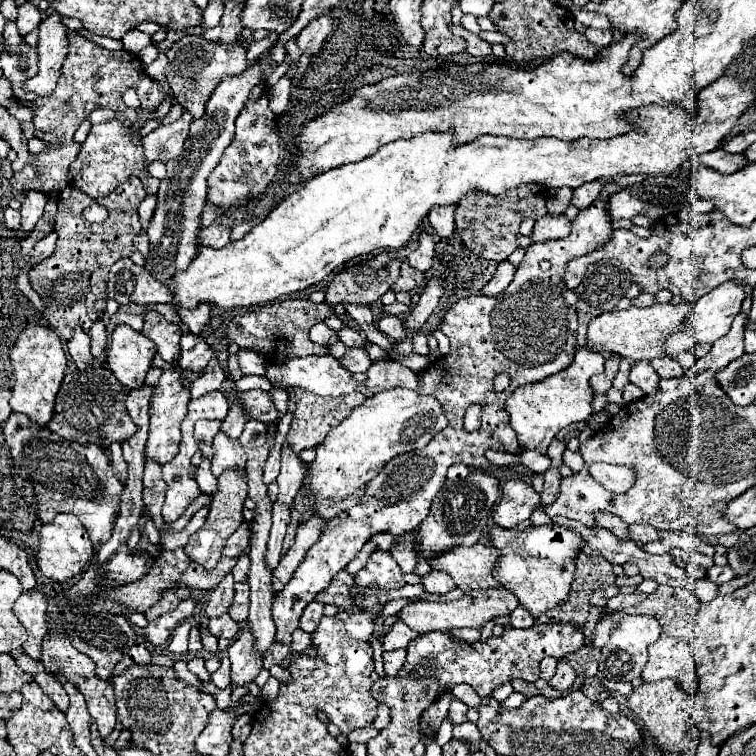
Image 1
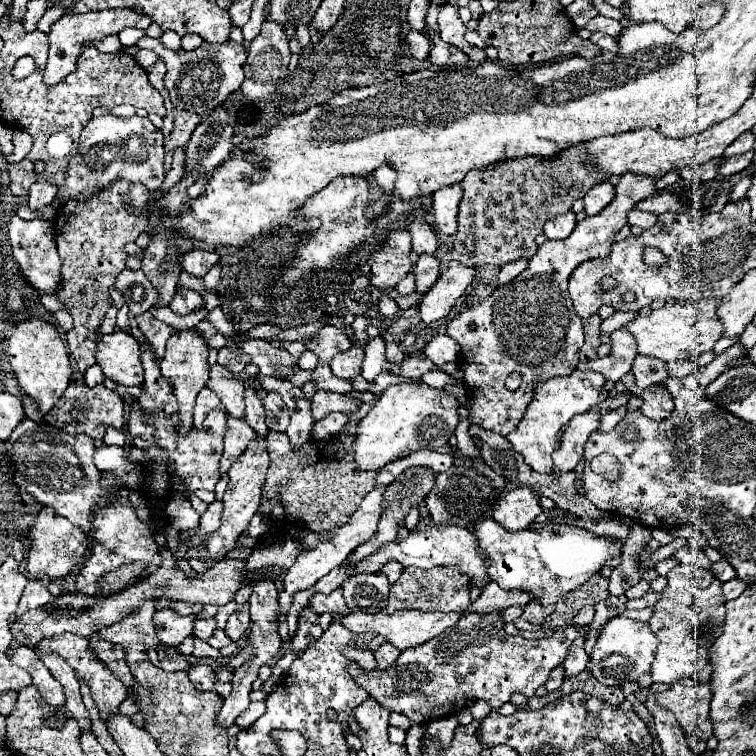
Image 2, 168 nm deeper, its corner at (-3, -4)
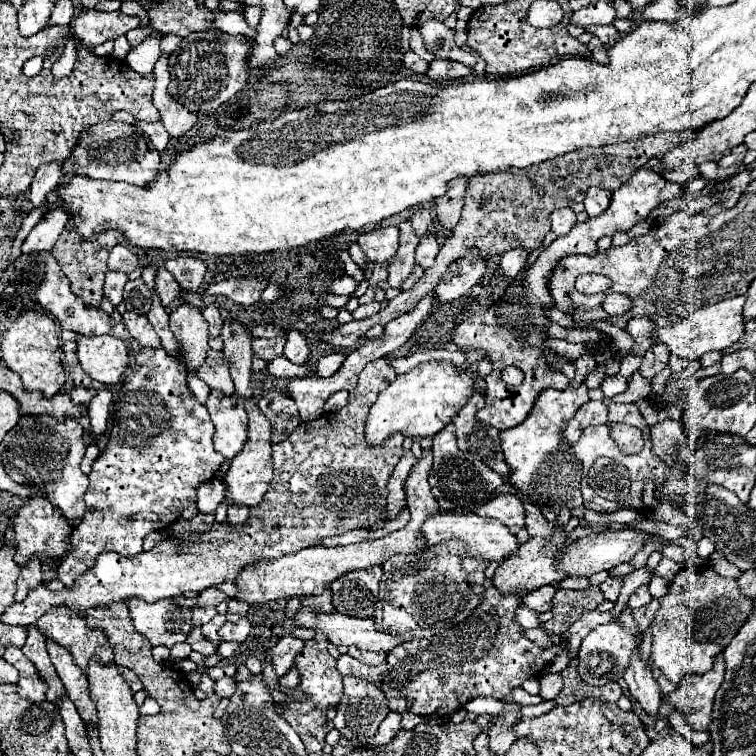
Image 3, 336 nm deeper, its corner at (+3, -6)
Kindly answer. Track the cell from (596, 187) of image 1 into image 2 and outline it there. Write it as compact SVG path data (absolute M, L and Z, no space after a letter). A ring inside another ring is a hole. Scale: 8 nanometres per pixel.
M607 181L591 187L587 191L587 195L583 197L585 199L585 213L587 215L601 213L613 201L613 197L615 197L615 185L607 183Z

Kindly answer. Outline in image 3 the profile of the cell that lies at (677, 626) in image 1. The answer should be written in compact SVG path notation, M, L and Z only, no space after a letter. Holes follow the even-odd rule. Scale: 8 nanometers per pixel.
M703 567L681 569L659 603L661 607L649 627L653 635L651 659L669 681L679 683L689 673L703 675L713 667L725 643L735 637L737 629L749 617L753 599L739 593L735 579L719 577L711 567Z

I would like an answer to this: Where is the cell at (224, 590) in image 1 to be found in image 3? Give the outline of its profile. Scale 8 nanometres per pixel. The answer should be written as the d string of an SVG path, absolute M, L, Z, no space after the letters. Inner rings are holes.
M215 615L209 623L205 623L203 627L201 627L201 631L203 631L203 635L207 637L207 639L211 639L211 641L217 641L219 643L219 637L217 637L217 629L225 623L227 619L225 619L225 615Z

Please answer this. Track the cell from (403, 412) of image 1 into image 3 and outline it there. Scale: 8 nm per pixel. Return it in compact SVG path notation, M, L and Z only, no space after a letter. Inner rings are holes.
M423 363L405 375L397 375L397 379L379 393L377 401L369 409L365 439L371 445L379 445L395 433L411 439L433 437L451 423L473 391L473 375L467 371L457 373L457 367L449 363Z

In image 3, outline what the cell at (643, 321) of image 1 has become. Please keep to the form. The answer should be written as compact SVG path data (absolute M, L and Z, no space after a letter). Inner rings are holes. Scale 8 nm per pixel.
M745 295L701 307L699 311L679 319L677 323L671 323L667 327L655 327L653 337L659 343L665 343L673 355L677 353L683 359L699 359L707 351L727 349L743 335L743 315L741 315L743 303L745 303Z

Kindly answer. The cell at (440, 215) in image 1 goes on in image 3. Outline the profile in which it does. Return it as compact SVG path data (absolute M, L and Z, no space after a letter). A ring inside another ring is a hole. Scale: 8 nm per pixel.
M465 177L453 179L449 183L447 193L441 195L439 199L435 199L435 213L437 213L439 223L445 229L453 229L455 223L459 221L461 207L463 207L463 197L465 197L465 187L467 187L467 179Z

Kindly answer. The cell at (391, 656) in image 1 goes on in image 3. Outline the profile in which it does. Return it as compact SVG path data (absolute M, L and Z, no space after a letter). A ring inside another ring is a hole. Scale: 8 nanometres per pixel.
M348 647L348 655L363 661L365 665L379 665L385 661L387 653L385 651L361 651L357 647Z

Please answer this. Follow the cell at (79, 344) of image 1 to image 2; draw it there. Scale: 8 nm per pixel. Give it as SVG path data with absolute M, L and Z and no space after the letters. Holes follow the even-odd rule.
M93 365L93 367L89 367L89 369L85 371L85 383L87 383L89 387L95 387L95 385L103 383L103 373L101 373L101 367L99 367L99 365Z

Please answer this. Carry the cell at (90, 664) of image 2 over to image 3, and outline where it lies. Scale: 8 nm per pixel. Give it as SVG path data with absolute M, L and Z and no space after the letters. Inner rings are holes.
M51 609L47 615L43 615L35 627L39 633L65 647L75 665L87 673L89 661L101 661L101 663L113 663L113 651L101 631L89 629L85 619L79 619L75 613L67 609Z

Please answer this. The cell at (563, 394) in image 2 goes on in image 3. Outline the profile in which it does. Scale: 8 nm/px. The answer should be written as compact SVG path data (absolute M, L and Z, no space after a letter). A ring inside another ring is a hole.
M581 383L579 387L567 387L563 391L545 389L541 391L527 419L515 429L507 429L499 435L503 453L505 453L505 461L513 469L511 485L519 493L527 495L531 501L539 505L549 505L555 511L563 507L575 509L583 503L581 489L579 489L582 466L579 459L573 455L573 451L565 447L561 433L567 421L575 415L575 411L590 400L588 391L585 383Z

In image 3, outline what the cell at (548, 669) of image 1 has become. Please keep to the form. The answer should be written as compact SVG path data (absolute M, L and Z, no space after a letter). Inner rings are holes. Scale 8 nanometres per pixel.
M543 673L539 677L539 683L541 683L541 697L543 699L555 699L563 687L563 677L561 673Z

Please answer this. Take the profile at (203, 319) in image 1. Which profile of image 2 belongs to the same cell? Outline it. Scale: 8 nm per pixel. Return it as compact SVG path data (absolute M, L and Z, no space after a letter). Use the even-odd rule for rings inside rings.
M177 287L173 301L169 303L171 311L177 315L187 315L193 313L195 309L199 309L203 305L203 297L193 291L193 289L185 289L185 287Z

